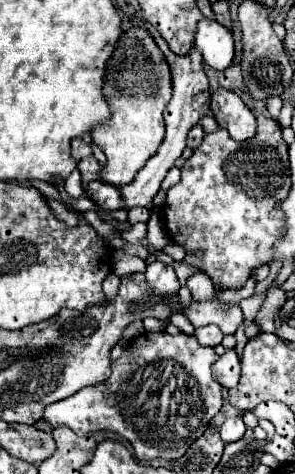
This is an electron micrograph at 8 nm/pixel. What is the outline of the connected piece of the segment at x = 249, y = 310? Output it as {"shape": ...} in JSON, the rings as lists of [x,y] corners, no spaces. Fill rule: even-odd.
{"shape":[[[261,293],[261,295],[253,295],[253,297],[243,299],[243,301],[239,303],[239,307],[241,307],[241,311],[243,311],[243,315],[245,315],[247,321],[253,321],[255,313],[259,311],[259,307],[261,307],[261,303],[263,303],[263,297],[265,297],[265,293]]]}

